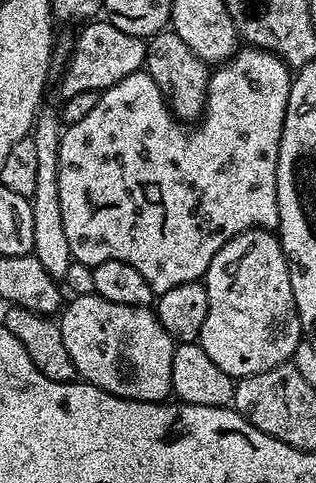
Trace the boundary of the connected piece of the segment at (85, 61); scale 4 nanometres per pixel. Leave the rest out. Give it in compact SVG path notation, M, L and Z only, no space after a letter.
M89 21L84 24L81 36L69 55L69 64L65 67L65 76L61 79L62 100L75 97L79 93L96 91L98 93L106 87L114 87L119 81L127 76L142 70L145 65L145 44L144 38L136 35L128 35L108 21Z

